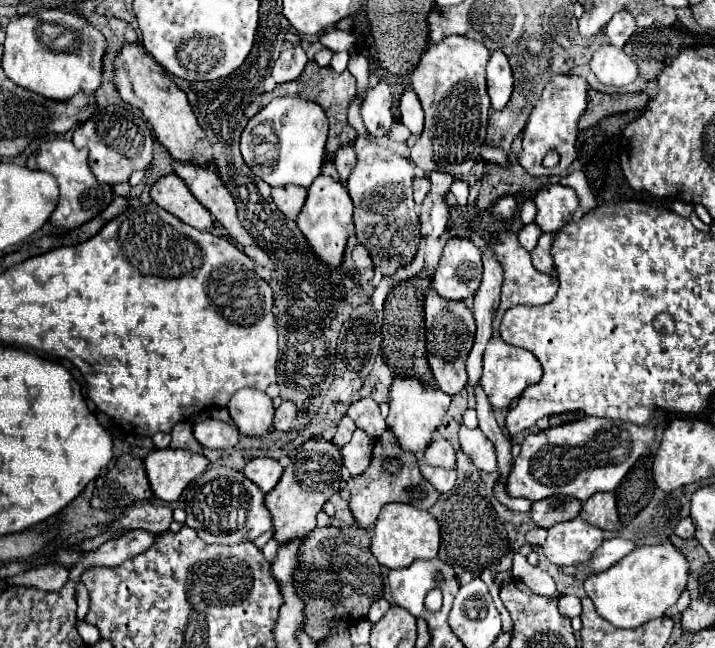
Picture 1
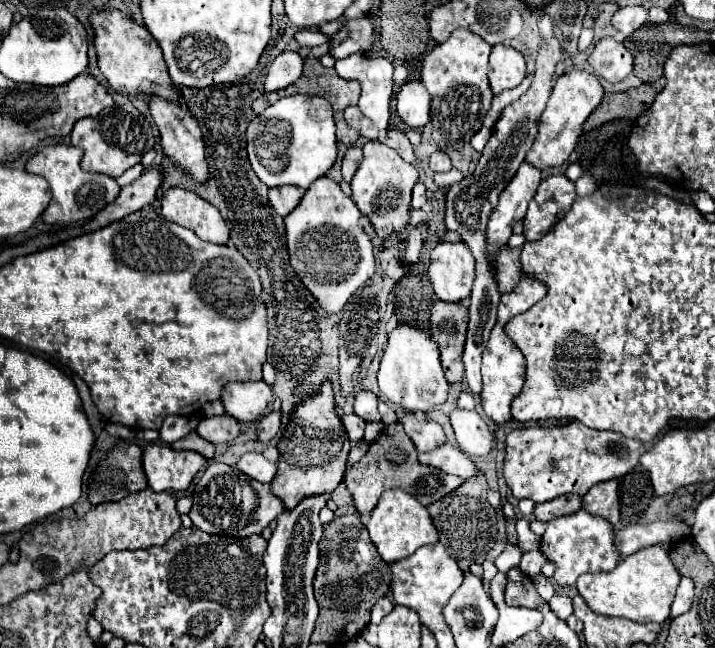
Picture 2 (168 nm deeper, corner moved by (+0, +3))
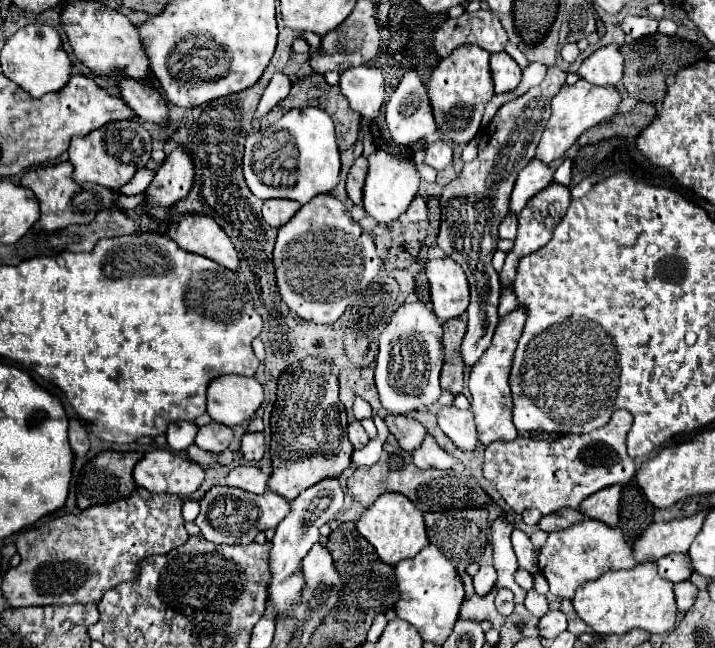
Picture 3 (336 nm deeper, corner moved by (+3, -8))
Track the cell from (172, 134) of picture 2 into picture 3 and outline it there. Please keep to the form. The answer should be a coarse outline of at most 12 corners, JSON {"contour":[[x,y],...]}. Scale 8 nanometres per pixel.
{"contour":[[120,80],[120,92],[138,118],[168,126],[158,90]]}

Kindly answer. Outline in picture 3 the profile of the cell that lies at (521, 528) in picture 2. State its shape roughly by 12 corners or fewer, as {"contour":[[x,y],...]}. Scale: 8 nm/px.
{"contour":[[522,530],[512,532],[520,568],[538,570],[538,552]]}

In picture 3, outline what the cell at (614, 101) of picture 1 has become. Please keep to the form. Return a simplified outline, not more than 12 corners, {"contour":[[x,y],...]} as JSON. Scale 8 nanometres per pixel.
{"contour":[[638,102],[628,114],[596,124],[580,146],[612,136],[638,136],[656,116],[654,104]]}

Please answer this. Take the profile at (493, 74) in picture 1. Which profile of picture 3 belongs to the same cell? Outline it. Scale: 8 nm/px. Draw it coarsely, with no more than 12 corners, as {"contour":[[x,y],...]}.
{"contour":[[506,52],[490,56],[494,94],[520,84],[520,66]]}

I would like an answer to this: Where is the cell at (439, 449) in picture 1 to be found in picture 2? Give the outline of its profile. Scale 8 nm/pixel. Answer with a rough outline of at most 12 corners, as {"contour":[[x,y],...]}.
{"contour":[[403,413],[399,421],[419,453],[447,441],[441,425]]}

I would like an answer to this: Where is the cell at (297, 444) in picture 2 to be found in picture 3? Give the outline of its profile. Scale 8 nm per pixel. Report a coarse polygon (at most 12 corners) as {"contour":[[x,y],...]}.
{"contour":[[328,362],[278,380],[268,488],[292,502],[354,448]]}

